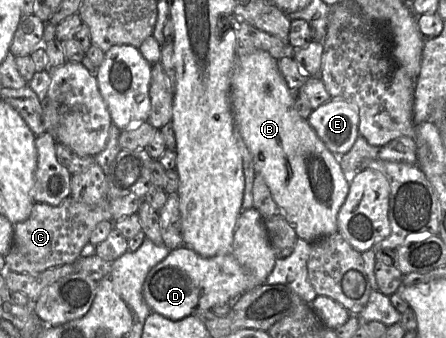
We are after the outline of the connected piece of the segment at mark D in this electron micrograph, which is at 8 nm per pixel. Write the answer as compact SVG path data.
M181 246L169 254L148 273L143 284L143 299L152 312L171 320L195 316L216 305L232 303L250 288L250 278L232 253L202 257Z

